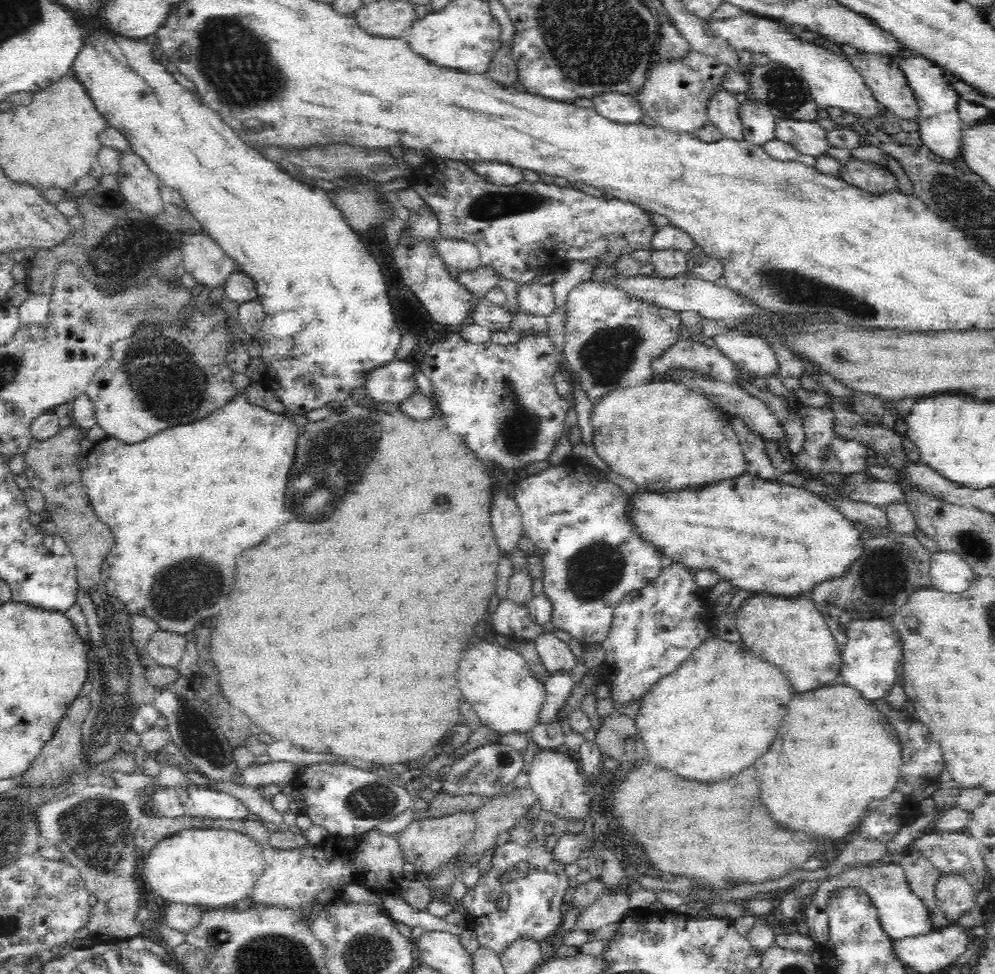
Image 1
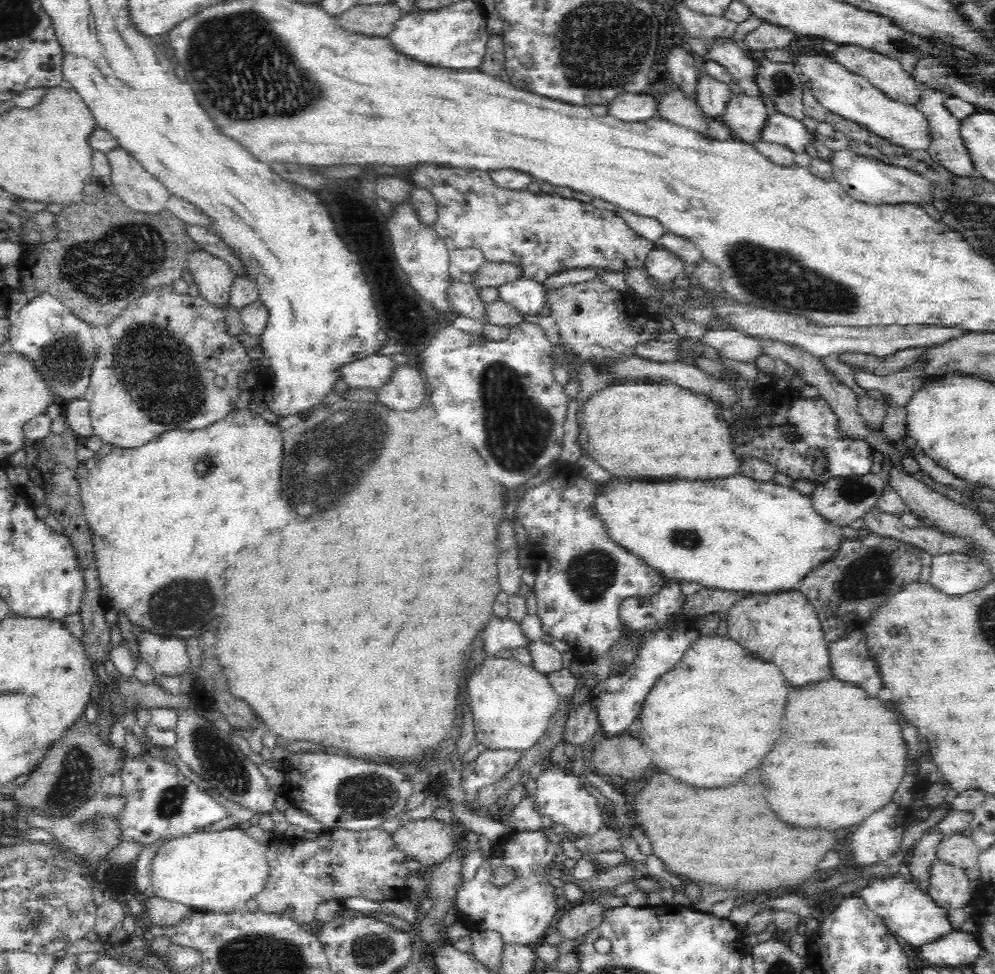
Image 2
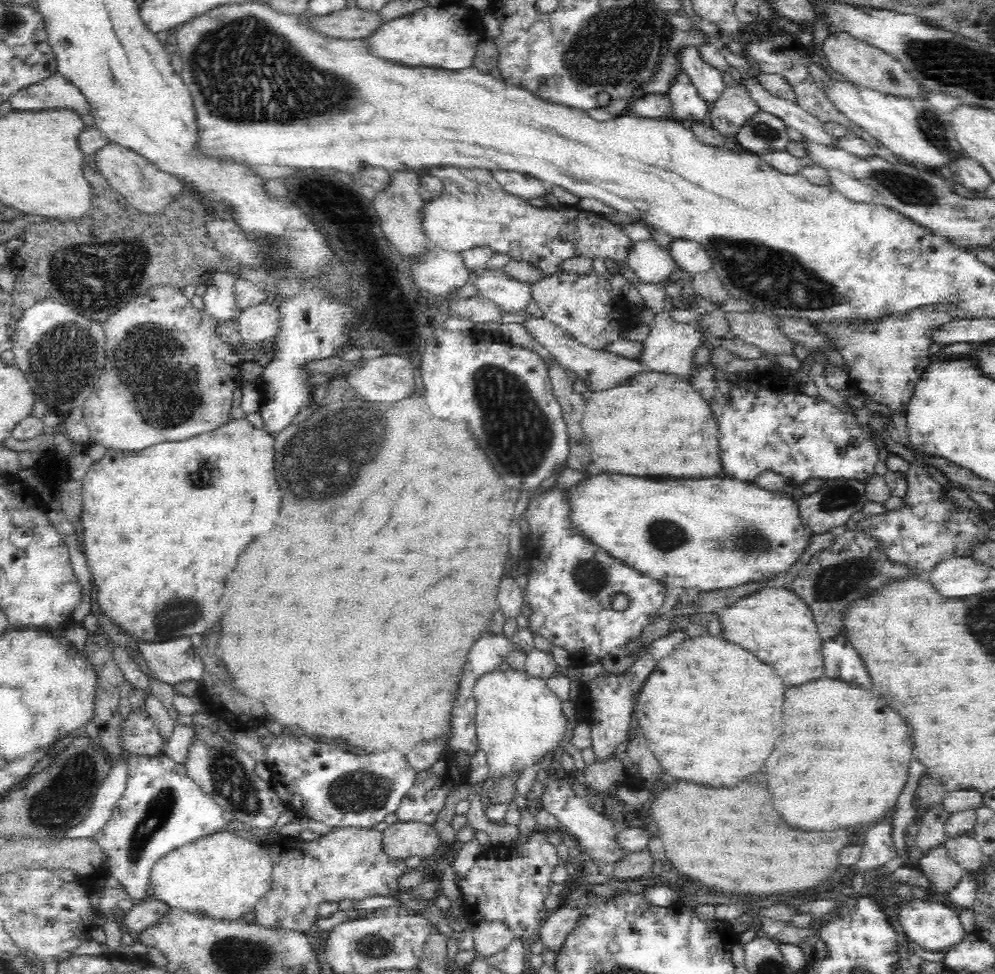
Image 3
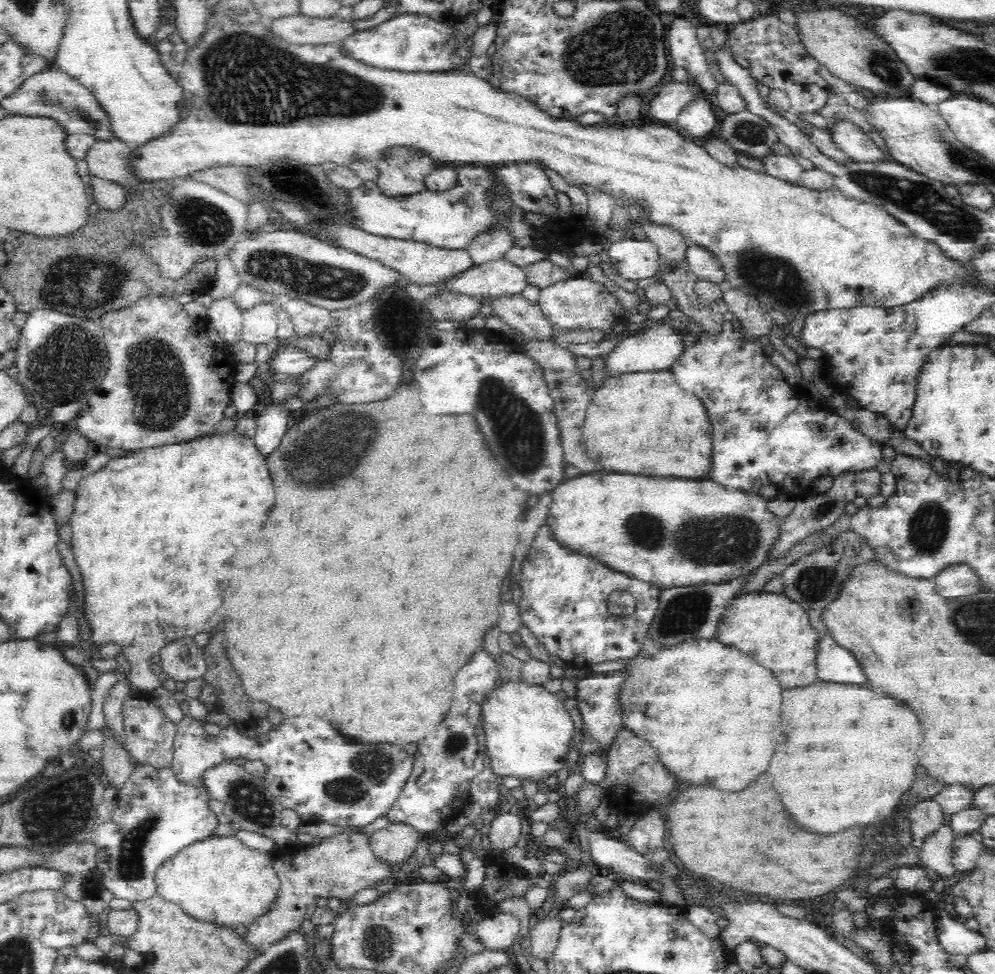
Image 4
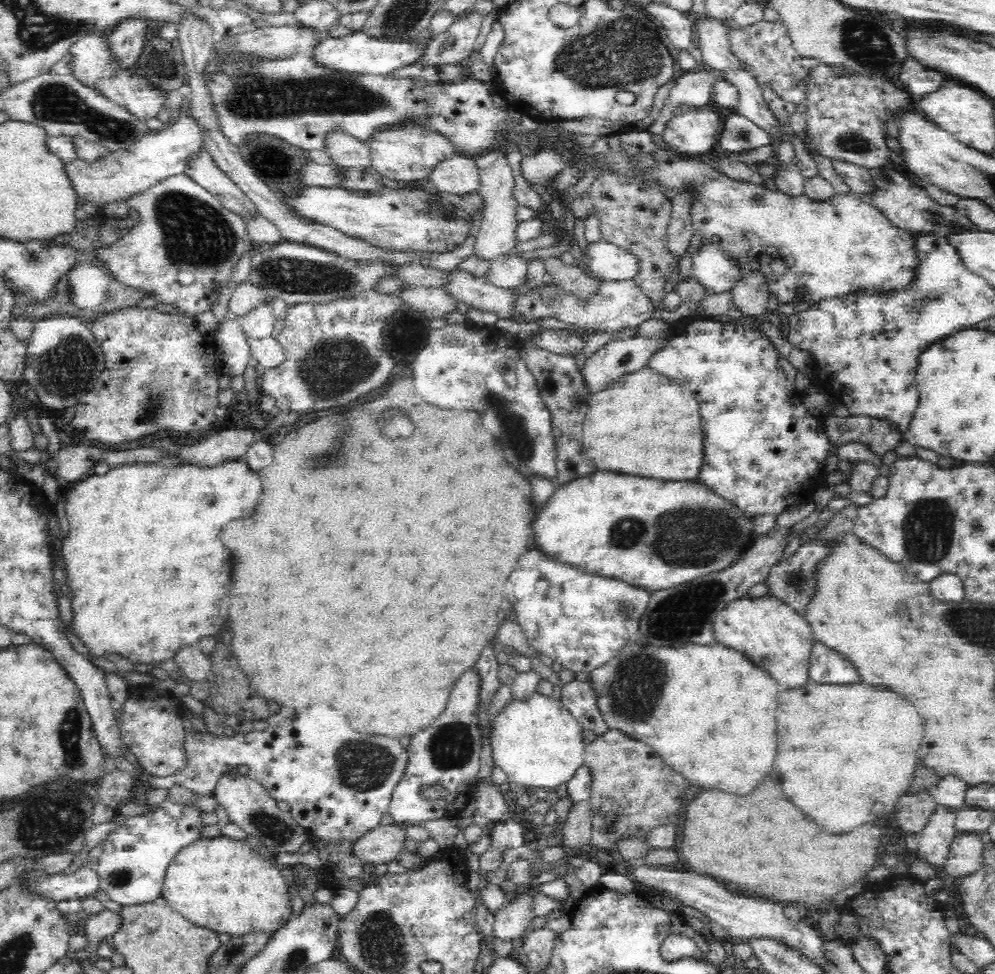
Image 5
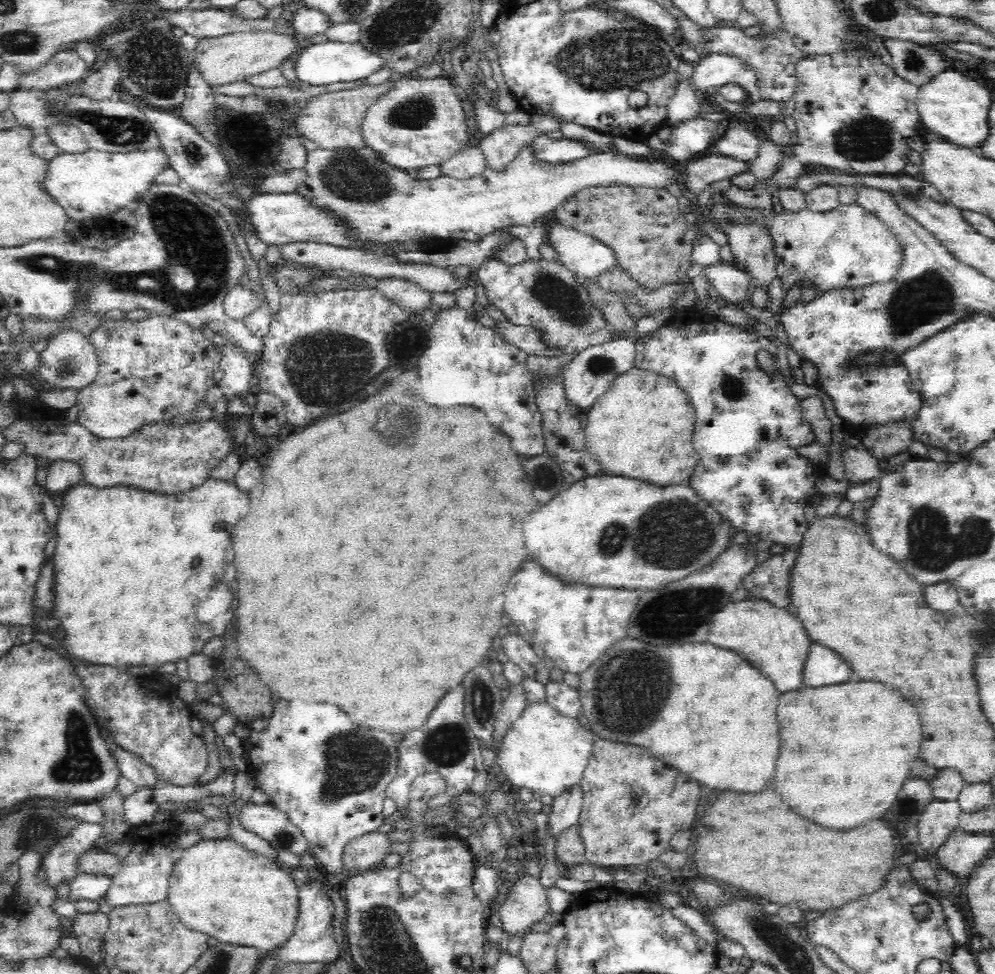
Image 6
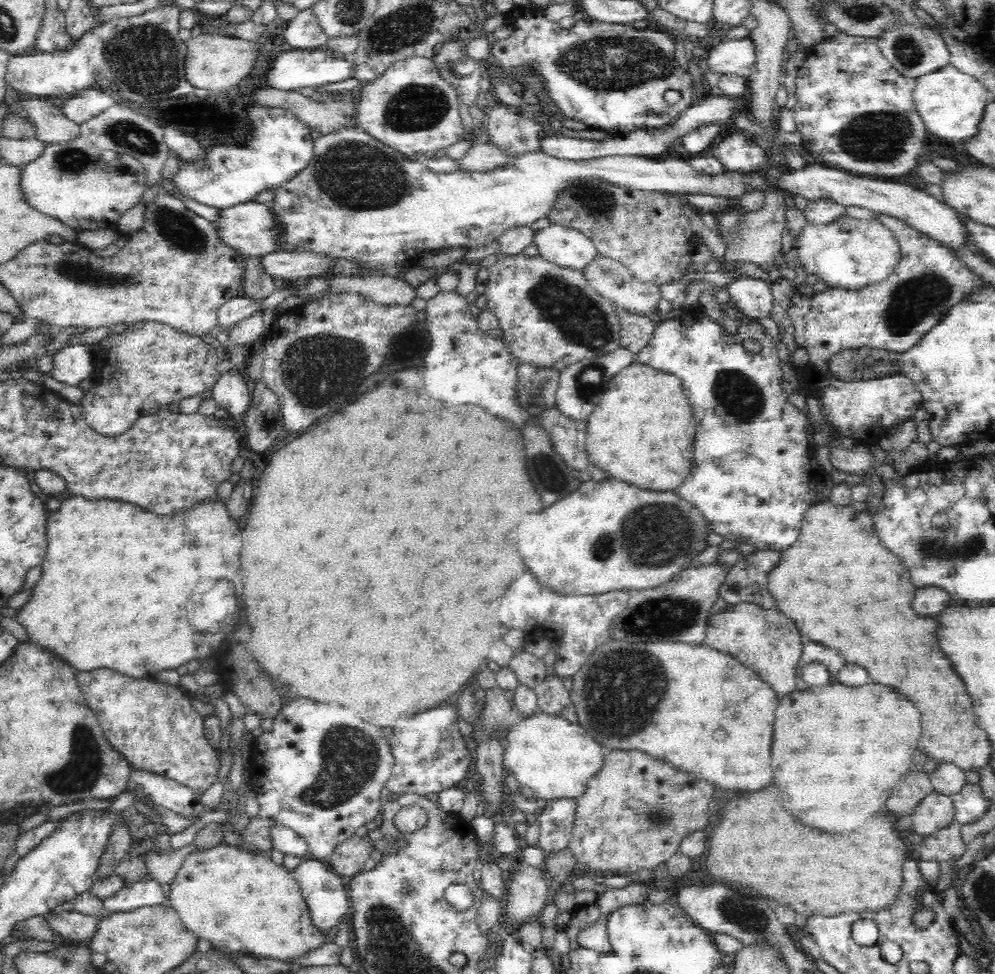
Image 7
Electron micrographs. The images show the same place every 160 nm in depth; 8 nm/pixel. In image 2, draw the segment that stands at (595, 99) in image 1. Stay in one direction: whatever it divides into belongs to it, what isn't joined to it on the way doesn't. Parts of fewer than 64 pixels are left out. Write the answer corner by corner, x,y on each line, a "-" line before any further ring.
621,92
608,103
608,114
628,123
642,122
655,117
655,101
652,94

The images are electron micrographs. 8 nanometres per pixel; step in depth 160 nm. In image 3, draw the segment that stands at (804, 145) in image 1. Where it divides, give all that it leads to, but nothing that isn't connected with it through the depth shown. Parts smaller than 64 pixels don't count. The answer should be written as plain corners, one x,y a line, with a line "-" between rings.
760,110
741,126
736,138
741,148
760,156
772,149
786,151
791,141
786,123
776,115

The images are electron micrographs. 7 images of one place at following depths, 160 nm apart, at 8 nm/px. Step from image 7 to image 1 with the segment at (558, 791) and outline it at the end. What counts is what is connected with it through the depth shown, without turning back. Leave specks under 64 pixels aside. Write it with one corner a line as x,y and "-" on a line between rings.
494,642
468,644
458,662
458,686
464,694
464,703
472,706
482,725
502,735
530,733
537,724
537,714
545,697
545,687
530,672
524,658
512,647
504,648

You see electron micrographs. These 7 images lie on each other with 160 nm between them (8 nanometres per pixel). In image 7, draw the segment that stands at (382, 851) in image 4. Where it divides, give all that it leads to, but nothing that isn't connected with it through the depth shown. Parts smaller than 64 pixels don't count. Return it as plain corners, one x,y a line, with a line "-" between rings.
351,836
348,840
336,846
332,856
326,862
329,868
343,878
351,878
361,873
364,862
370,860
374,852
374,844
368,837

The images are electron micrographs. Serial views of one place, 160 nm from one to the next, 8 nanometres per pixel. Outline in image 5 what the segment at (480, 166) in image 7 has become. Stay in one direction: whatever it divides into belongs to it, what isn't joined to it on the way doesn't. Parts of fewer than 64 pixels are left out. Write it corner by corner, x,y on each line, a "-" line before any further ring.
455,154
439,162
428,176
429,186
436,192
456,196
472,194
479,187
479,172
475,159

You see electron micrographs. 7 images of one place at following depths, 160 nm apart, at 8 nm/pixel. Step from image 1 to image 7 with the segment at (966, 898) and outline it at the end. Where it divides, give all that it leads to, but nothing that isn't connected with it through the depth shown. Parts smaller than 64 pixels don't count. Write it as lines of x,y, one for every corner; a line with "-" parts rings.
932,792
918,804
913,811
912,820
913,831
923,839
928,838
938,830
948,828
957,822
953,800
950,796

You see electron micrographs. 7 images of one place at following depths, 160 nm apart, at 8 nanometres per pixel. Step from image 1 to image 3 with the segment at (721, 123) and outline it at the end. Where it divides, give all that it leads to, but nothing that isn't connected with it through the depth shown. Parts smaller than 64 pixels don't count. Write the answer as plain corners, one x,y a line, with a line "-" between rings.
686,48
678,54
680,70
689,75
702,100
714,104
725,89
723,75
718,69
704,62
697,50
698,48

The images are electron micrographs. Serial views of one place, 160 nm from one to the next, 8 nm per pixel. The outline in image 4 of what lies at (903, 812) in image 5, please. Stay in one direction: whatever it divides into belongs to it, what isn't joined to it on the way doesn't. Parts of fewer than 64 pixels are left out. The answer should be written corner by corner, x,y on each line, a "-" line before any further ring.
934,799
918,802
916,808
910,812
911,837
922,839
923,841
932,836
938,828
947,824
945,813
941,810
941,804

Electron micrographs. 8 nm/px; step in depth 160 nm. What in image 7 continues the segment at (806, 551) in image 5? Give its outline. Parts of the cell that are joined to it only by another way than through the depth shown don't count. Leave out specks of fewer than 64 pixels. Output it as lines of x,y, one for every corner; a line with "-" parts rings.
774,550
747,554
731,566
726,582
720,586
720,597
728,605
752,603
776,609
776,601
768,589
768,578
778,564
780,553

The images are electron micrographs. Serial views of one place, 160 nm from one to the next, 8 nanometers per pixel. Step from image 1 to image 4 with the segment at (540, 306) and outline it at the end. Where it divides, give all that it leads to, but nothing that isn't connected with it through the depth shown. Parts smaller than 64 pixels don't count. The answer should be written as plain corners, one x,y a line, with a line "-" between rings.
500,259
474,265
443,286
451,293
462,293
492,303
503,297
521,295
528,285
523,268

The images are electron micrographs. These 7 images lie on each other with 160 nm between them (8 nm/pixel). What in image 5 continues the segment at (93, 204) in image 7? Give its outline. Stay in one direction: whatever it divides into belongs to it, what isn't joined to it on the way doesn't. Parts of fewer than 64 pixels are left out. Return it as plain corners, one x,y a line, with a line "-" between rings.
183,113
176,124
168,124
156,130
148,129
128,148
112,151
98,162
88,164
82,159
76,159
64,165
78,193
79,206
88,200
100,208
106,201
127,200
133,194
152,188
157,182
184,173
190,168
190,162
202,152
207,152
204,125
200,125
196,117

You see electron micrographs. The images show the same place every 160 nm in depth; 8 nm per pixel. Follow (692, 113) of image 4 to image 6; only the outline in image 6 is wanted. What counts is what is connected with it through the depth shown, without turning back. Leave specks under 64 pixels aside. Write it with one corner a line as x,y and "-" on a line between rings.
705,118
684,120
670,126
671,134
666,142
654,132
646,138
645,144
654,150
666,152
674,158
674,163
676,160
692,160
712,146
717,125
718,123

